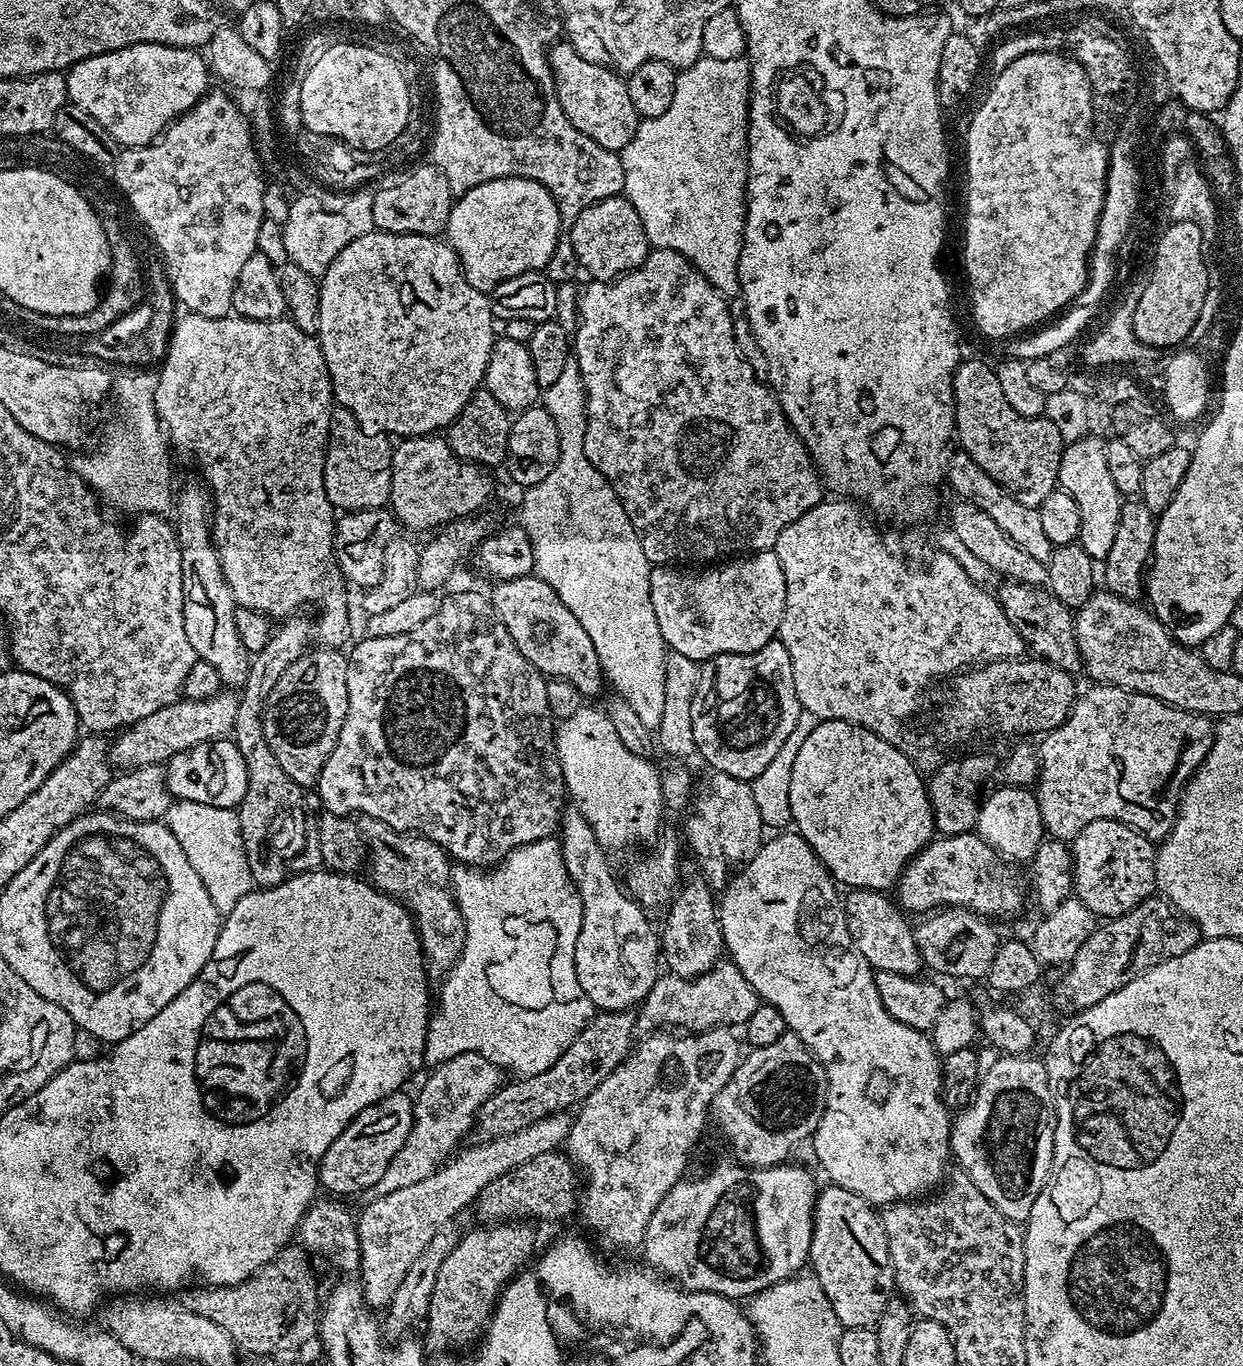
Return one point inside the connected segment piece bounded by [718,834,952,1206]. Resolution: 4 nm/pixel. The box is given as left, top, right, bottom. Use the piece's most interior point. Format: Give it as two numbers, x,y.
884,1134

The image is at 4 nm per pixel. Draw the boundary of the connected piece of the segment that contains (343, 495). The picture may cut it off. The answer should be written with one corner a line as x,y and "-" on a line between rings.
340,405
333,407
323,464
323,488
333,509
357,512
360,509
383,508
391,501
393,447
391,439
385,435
365,434
350,410

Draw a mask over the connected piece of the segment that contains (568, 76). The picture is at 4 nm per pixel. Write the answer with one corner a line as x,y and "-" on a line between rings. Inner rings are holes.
553,43
547,54
558,102
562,102
566,118
586,138
598,142
598,146
617,154
623,152
634,131
634,113
625,77
611,67
603,68
579,56
574,45
560,43

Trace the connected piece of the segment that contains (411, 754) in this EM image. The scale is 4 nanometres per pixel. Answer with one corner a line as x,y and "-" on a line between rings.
456,592
448,597
445,595
441,599
440,609
430,614
430,618
426,618
426,622
422,622
418,630
386,638
365,635
363,639
356,645
353,643
352,652
347,653
348,713
338,734
338,742
326,766
322,766
320,779
314,785
315,791
320,791
320,800
324,803
323,811
339,816
351,817
359,814
378,818
378,822
386,822
391,828
398,828
401,832
430,838
453,861
481,870
499,864
504,857
509,856
513,848
555,837
560,827
561,815
566,808
566,789
564,775
560,773
560,759
556,757
554,721
550,706
546,706
548,680
529,660
522,658
522,650
514,646
514,638
510,638
510,630
506,630
506,626
498,618
491,599
480,592

